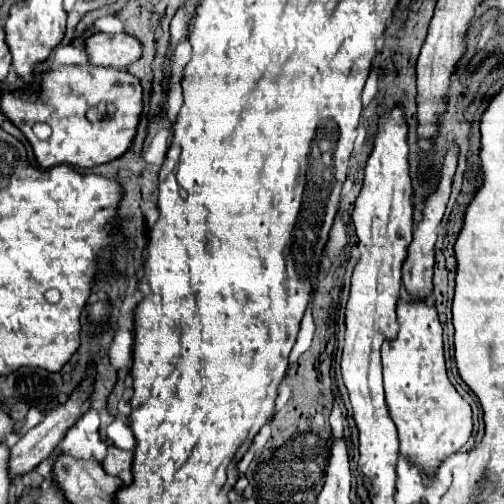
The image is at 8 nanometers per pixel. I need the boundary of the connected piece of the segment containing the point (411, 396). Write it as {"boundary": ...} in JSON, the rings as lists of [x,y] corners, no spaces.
{"boundary":[[[399,298],[397,302],[397,316],[399,316],[399,334],[395,340],[385,340],[381,346],[383,358],[383,382],[385,382],[385,398],[389,414],[399,430],[401,452],[423,466],[427,474],[433,470],[453,452],[457,452],[471,436],[471,406],[463,400],[463,396],[455,390],[447,376],[445,356],[443,356],[443,340],[441,340],[441,322],[437,316],[435,304],[429,304],[427,298]]]}

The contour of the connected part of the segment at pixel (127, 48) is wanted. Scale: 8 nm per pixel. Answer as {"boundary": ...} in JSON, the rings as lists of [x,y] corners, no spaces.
{"boundary":[[[95,32],[85,38],[85,52],[91,66],[125,68],[141,54],[139,40],[129,34]]]}

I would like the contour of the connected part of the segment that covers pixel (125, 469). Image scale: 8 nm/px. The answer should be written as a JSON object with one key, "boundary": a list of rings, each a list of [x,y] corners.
{"boundary":[[[109,446],[105,460],[101,462],[103,470],[111,476],[117,476],[123,480],[123,484],[131,484],[131,462],[133,462],[133,452],[131,450],[121,450],[117,446]]]}

